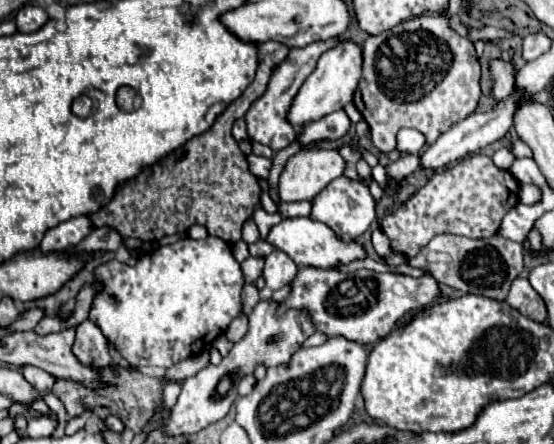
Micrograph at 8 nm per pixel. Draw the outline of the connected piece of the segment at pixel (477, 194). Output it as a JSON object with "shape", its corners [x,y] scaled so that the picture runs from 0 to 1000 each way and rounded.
{"shape":[[[848,347],[845,356],[787,387],[773,414],[755,428],[740,450],[733,450],[718,473],[690,495],[690,518],[704,536],[708,563],[726,577],[751,577],[787,527],[830,527],[841,536],[884,536],[899,523],[910,482],[935,459],[935,410],[917,383],[903,383],[888,369],[881,351]]]}

